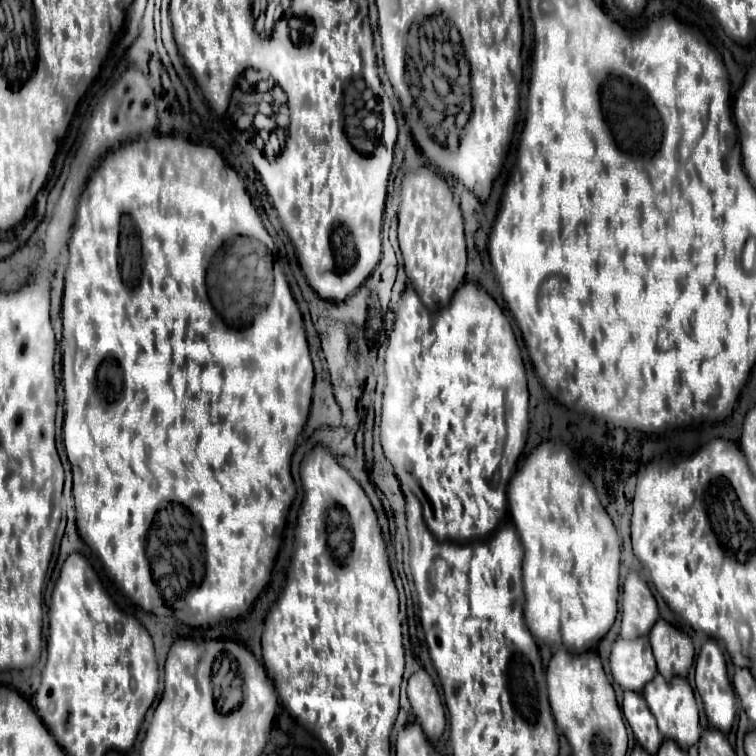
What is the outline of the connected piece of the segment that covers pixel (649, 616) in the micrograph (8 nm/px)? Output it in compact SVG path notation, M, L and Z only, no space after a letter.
M631 572L623 584L623 610L621 610L621 636L635 640L635 636L647 636L659 618L657 602L637 572Z

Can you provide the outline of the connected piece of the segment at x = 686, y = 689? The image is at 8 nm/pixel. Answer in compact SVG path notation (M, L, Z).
M659 674L655 676L655 680L651 680L651 684L647 684L647 688L643 690L643 698L651 710L651 714L657 720L657 728L659 734L665 740L675 740L679 744L679 748L689 750L693 744L699 742L701 738L701 726L699 726L699 710L697 710L697 702L695 702L695 694L689 686L689 682L681 676L671 678L669 682Z

